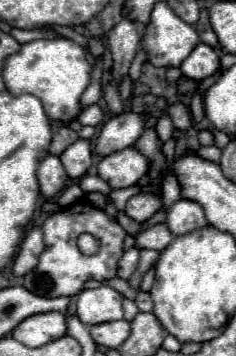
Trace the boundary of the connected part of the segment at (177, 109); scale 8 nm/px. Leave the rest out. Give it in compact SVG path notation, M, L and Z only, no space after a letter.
M182 102L170 104L170 106L166 108L166 112L170 114L170 120L172 120L172 124L174 124L176 130L186 130L186 128L190 128L190 124L192 124L190 112L188 112L188 108L186 108Z

